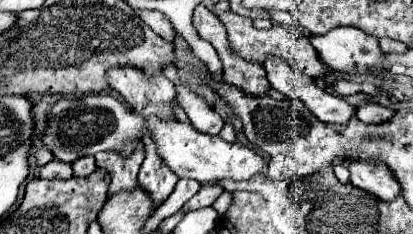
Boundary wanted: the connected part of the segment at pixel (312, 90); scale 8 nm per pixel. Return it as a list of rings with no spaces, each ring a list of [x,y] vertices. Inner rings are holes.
[[[270,57],[266,61],[266,73],[276,91],[290,99],[298,99],[322,123],[348,123],[354,117],[354,105],[346,103],[342,97],[326,93],[314,83],[314,79],[288,67],[284,59]]]

